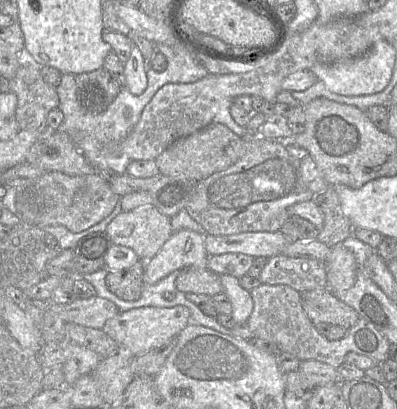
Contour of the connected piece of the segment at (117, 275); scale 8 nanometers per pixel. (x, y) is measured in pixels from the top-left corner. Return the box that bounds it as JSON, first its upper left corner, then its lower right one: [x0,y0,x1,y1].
[105,260,145,300]

